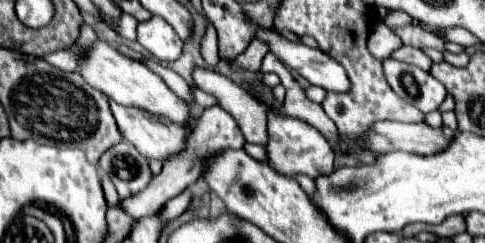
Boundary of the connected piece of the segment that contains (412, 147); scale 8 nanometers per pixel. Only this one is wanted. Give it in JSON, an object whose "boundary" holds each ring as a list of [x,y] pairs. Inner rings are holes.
{"boundary":[[[380,121],[374,125],[368,147],[378,153],[390,151],[406,151],[416,155],[434,155],[448,147],[448,143],[458,135],[448,127],[434,129],[426,123],[396,123],[396,121]]]}

